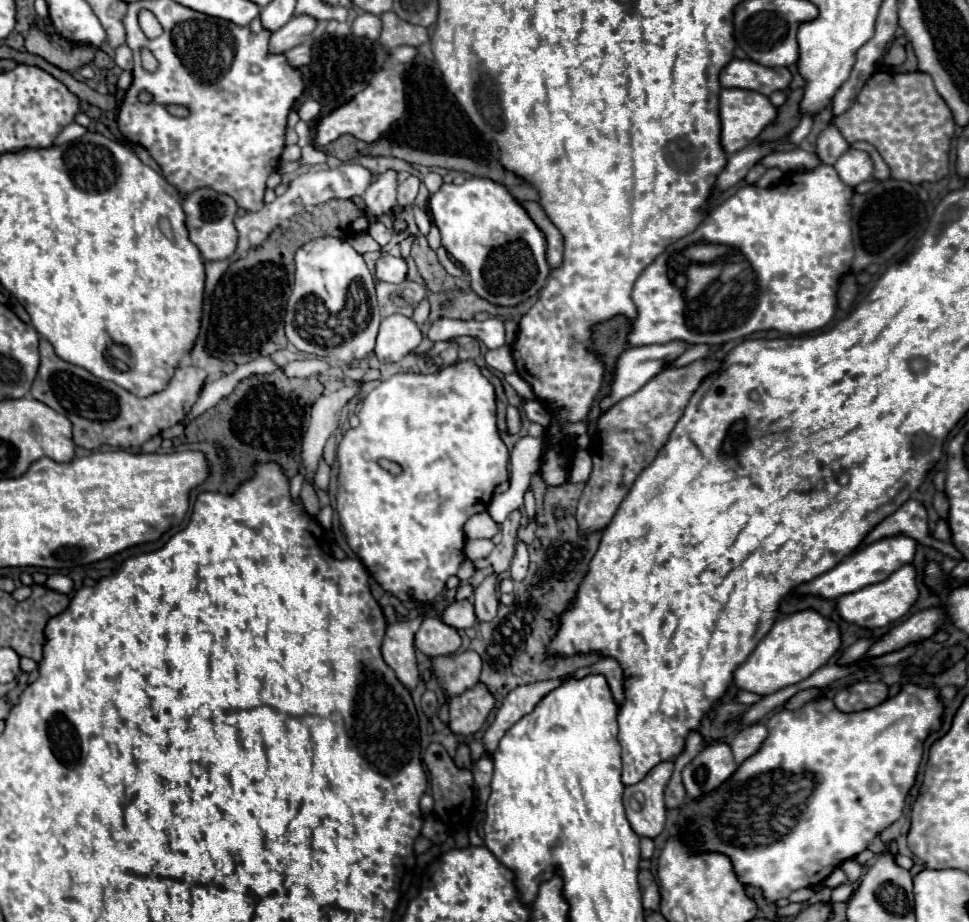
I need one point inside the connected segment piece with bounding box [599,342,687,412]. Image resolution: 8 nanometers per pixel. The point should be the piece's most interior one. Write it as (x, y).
(635, 367)

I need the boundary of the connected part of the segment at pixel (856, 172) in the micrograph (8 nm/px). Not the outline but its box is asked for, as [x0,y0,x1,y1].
[835,148,873,188]

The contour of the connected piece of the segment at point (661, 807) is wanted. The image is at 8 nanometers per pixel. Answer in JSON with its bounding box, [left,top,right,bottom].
[623,760,673,838]

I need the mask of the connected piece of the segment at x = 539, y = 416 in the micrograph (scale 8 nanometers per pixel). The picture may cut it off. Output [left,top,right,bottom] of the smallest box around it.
[523,400,553,428]

